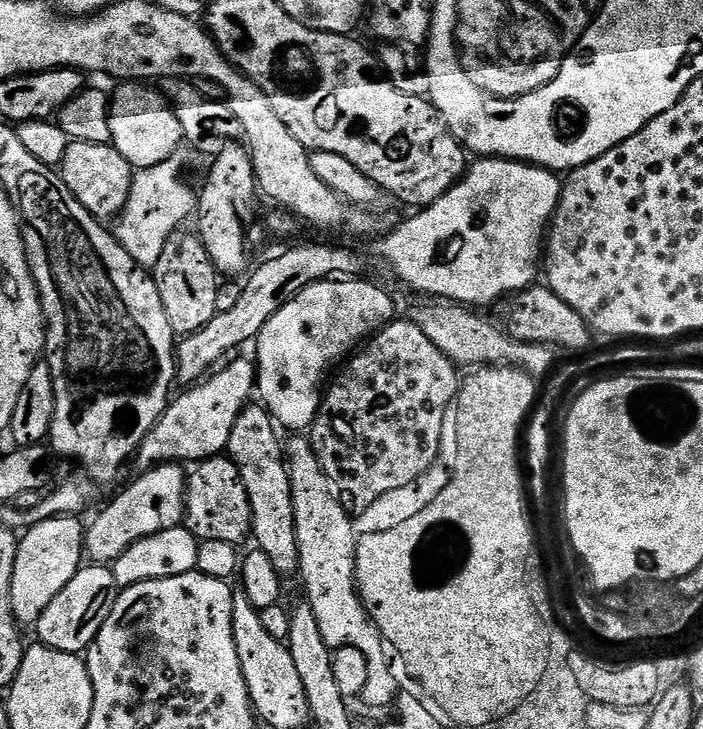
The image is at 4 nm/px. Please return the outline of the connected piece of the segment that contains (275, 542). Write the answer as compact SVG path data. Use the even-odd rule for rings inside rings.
M248 406L237 419L230 434L226 449L227 459L238 470L246 498L252 511L251 539L256 539L255 547L274 562L282 574L295 573L300 567L298 534L294 522L294 494L292 474L286 459L286 451L280 445L281 433L272 415L263 406Z

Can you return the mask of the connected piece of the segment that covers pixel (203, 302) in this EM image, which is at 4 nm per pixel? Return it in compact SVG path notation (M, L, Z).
M178 230L166 242L162 258L158 258L154 269L154 279L158 294L162 298L162 310L170 318L170 326L177 337L194 336L221 311L220 284L218 273L206 246L195 231Z

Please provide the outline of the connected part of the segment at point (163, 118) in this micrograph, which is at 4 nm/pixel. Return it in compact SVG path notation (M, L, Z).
M124 82L119 87L116 93L111 93L108 106L112 147L136 170L153 168L173 159L180 144L185 143L185 138L182 122L176 117L171 103L152 89L155 87L140 82Z

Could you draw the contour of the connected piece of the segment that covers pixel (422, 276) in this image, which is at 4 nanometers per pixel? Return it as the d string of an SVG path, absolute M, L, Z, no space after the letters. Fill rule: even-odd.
M480 158L475 163L451 191L430 207L412 214L389 240L380 244L381 258L402 283L409 284L416 292L441 296L460 306L488 304L499 296L508 298L535 281L532 279L536 276L536 267L539 264L541 267L546 233L556 215L562 191L561 177L535 164L499 158Z

